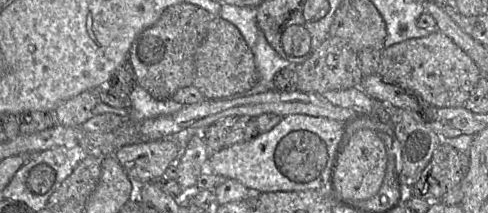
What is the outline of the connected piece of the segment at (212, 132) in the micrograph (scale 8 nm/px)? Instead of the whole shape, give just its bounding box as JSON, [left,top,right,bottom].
[201,115,259,153]

